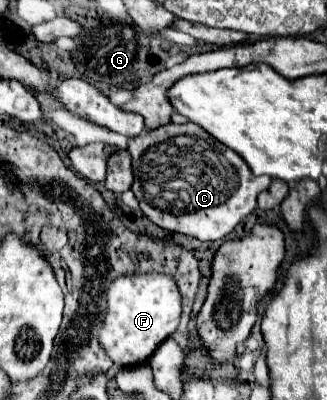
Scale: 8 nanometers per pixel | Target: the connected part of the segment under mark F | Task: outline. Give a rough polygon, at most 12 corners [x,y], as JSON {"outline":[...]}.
{"outline":[[165,273],[121,275],[97,335],[123,367],[145,363],[181,319]]}

